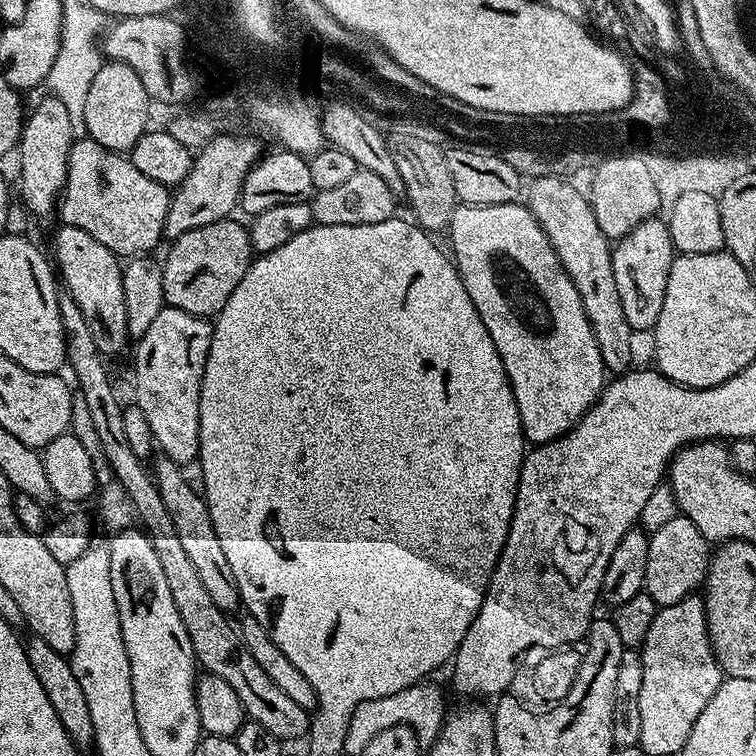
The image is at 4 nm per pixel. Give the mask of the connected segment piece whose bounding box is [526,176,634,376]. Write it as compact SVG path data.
M559 176L538 177L529 183L527 207L535 214L551 242L552 249L574 282L587 320L591 322L605 369L614 376L624 375L633 365L632 339L634 333L623 313L617 282L613 274L612 246L594 218L591 201L572 184Z

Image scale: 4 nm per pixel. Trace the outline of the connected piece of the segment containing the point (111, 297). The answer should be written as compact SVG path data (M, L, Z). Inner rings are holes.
M60 226L56 232L54 264L63 287L72 295L74 302L78 302L78 310L82 310L82 318L86 318L86 326L90 326L90 334L94 334L94 342L101 353L122 351L130 337L126 322L126 298L122 294L124 273L116 253L102 246L98 238L86 234L86 230Z

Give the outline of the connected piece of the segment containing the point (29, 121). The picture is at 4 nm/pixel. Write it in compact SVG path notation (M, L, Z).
M45 95L45 100L40 100L36 104L36 109L31 109L24 122L24 128L20 131L20 196L24 208L33 217L48 216L57 211L58 201L64 191L64 184L68 180L68 159L72 153L74 137L70 126L70 114L66 110L65 103L61 102L57 96Z

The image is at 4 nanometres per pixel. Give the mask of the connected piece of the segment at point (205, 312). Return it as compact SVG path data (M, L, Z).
M236 218L210 222L210 226L198 226L194 230L186 230L176 240L171 241L172 249L168 257L162 260L162 290L164 291L164 303L169 308L186 310L186 314L214 318L230 302L230 294L234 294L234 286L242 282L246 270L254 259L252 237L249 229L244 228L236 221Z

